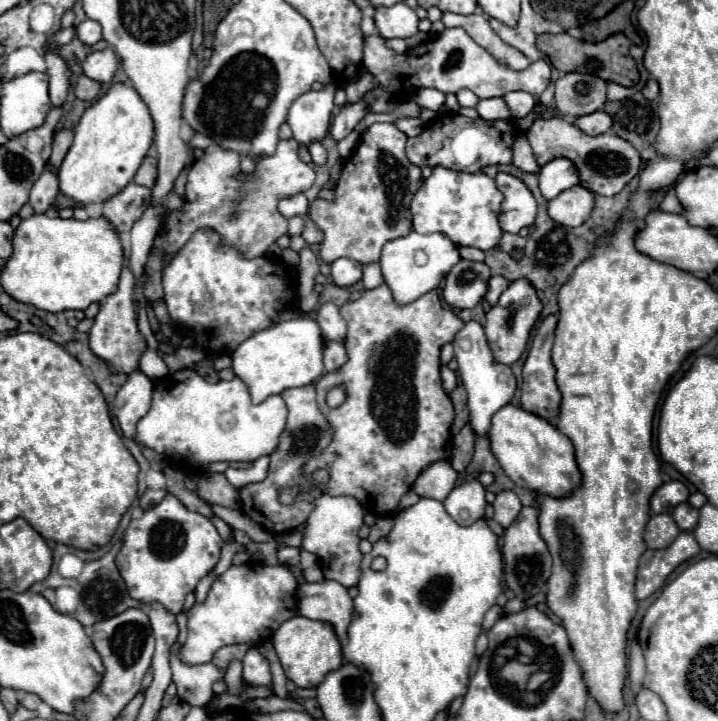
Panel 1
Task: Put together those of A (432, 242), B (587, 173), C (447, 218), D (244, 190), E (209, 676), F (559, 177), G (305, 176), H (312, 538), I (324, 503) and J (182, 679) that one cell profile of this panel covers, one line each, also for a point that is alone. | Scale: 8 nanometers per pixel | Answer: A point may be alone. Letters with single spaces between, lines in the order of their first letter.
A
B
C
D G
E J
F
H I

